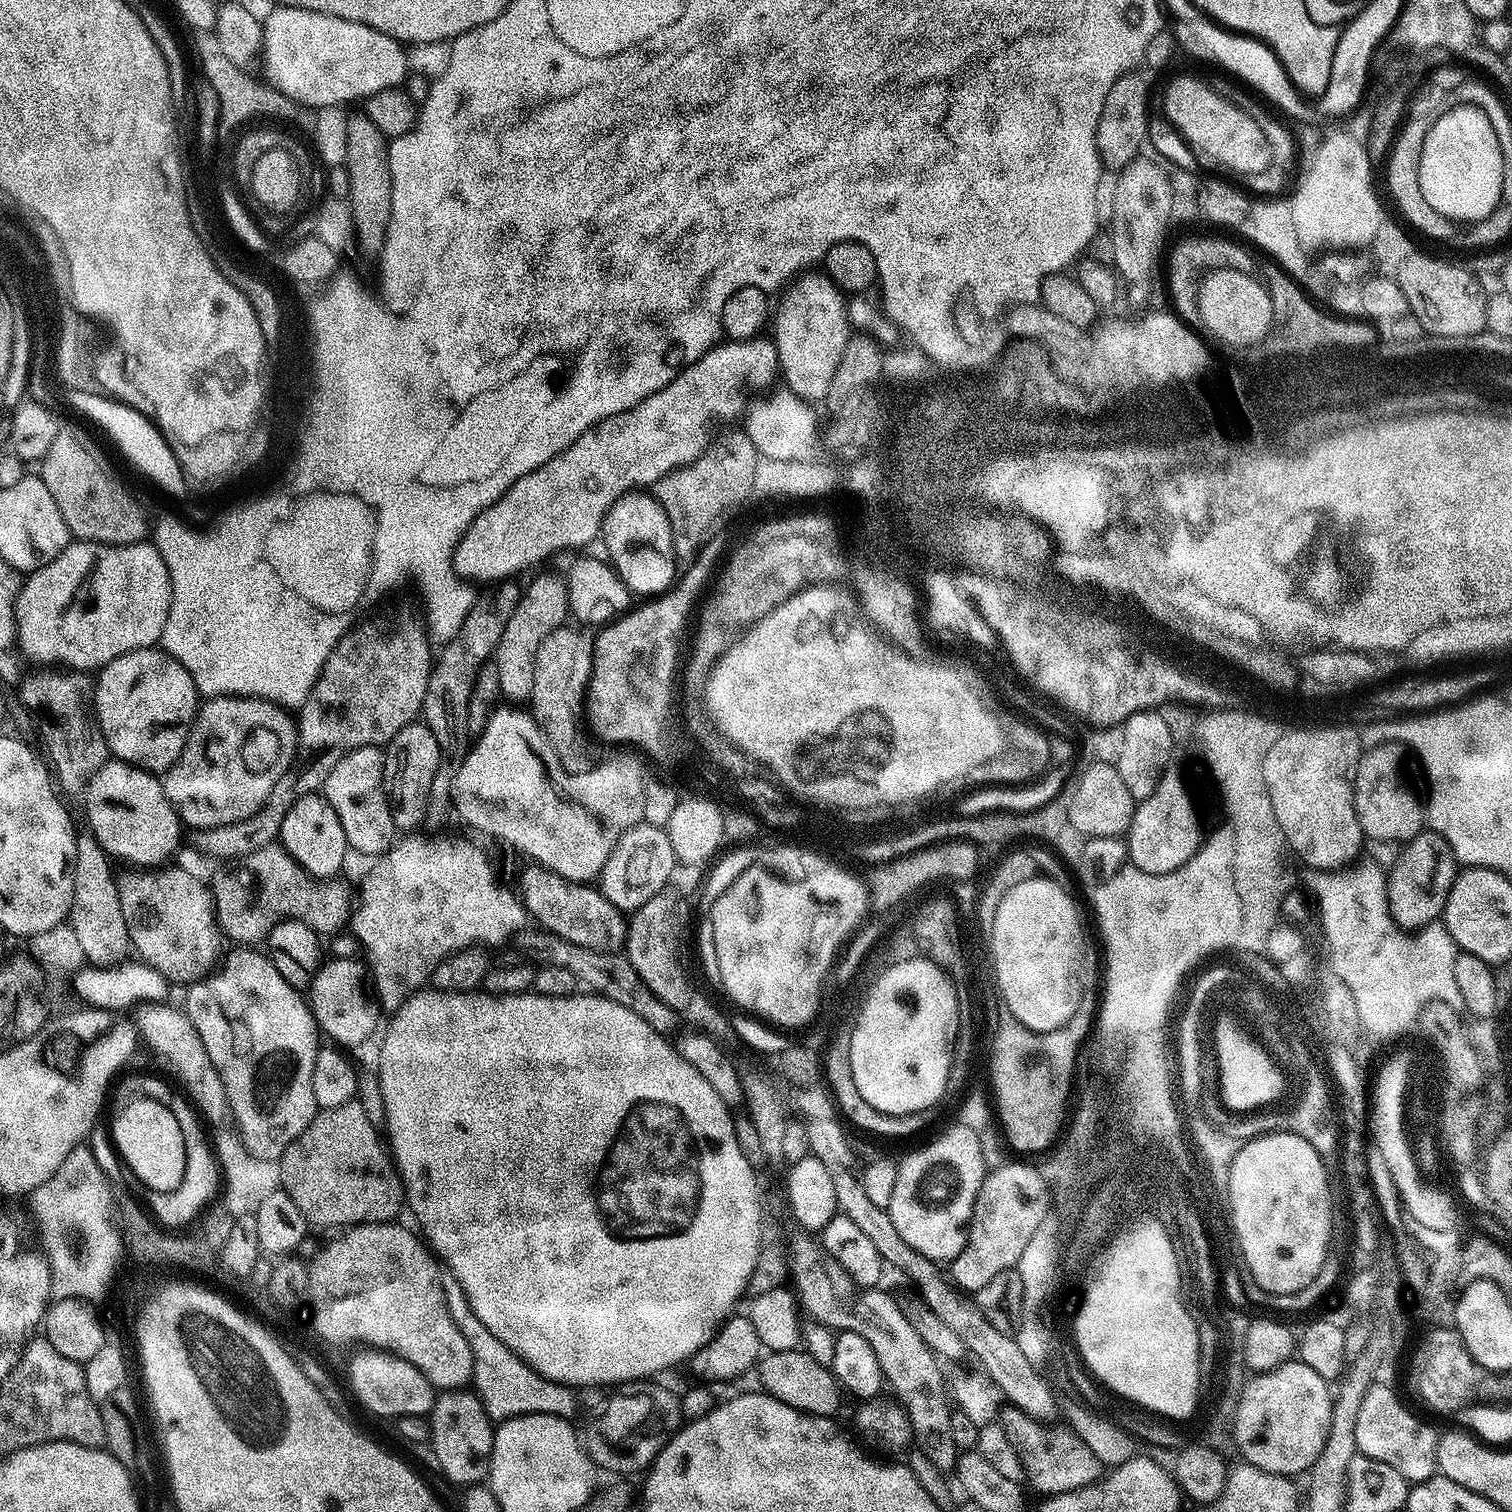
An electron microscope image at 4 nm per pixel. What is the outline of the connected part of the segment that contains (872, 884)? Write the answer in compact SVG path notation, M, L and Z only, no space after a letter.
M946 840L939 844L932 844L928 848L920 848L916 852L911 852L908 856L899 856L896 860L885 860L883 864L877 864L871 869L872 873L866 876L866 887L871 896L905 896L911 892L921 891L931 880L936 880L939 876L949 876L952 880L968 880L976 872L976 867L980 864L980 856L977 845L966 840Z

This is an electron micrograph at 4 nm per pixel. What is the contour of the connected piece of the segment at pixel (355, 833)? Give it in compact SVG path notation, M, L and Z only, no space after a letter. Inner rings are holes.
M379 747L359 748L341 758L324 779L322 794L334 806L334 814L342 822L342 831L353 853L379 858L392 847L398 830L384 792L384 752Z

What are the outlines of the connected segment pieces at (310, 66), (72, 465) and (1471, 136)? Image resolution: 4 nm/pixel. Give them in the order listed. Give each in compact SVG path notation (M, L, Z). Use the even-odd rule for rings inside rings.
M277 6L268 17L264 16L262 23L264 25L264 41L262 43L262 60L264 56L264 75L263 79L269 85L272 85L284 95L288 95L290 99L296 100L300 104L305 104L313 110L321 110L320 108L332 108L335 104L344 104L347 100L363 101L369 96L373 96L378 90L386 90L387 88L399 88L403 85L409 71L410 65L404 57L401 41L392 40L386 34L382 34L378 30L374 30L370 26L362 26L358 22L350 22L342 18L334 18L327 16L321 12L311 12L310 10L302 10L301 8L285 8Z
M62 426L50 442L50 450L46 450L43 460L38 464L38 475L46 482L46 490L58 502L58 510L62 510L62 518L66 522L69 533L76 540L93 540L96 544L138 544L149 535L150 520L144 508L132 497L132 492L120 481L118 473L112 469L108 456L80 428Z
M1457 104L1442 114L1434 126L1431 126L1422 142L1422 158L1418 166L1418 181L1423 197L1433 207L1433 211L1444 214L1453 222L1477 220L1483 222L1493 215L1500 204L1500 195L1504 185L1504 167L1502 150L1498 146L1498 134L1490 126L1490 118L1474 104Z

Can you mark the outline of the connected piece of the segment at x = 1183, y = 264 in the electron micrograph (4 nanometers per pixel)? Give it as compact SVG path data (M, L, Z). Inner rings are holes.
M1186 236L1173 246L1170 254L1169 252L1167 253L1166 278L1168 274L1168 292L1175 306L1173 306L1175 313L1183 322L1188 324L1188 326L1196 328L1201 325L1201 312L1197 310L1197 294L1200 292L1200 281L1207 271L1215 271L1217 268L1228 268L1238 270L1239 272L1251 273L1255 269L1256 260L1253 260L1251 254L1244 248L1246 246L1243 243L1240 244L1220 236Z

